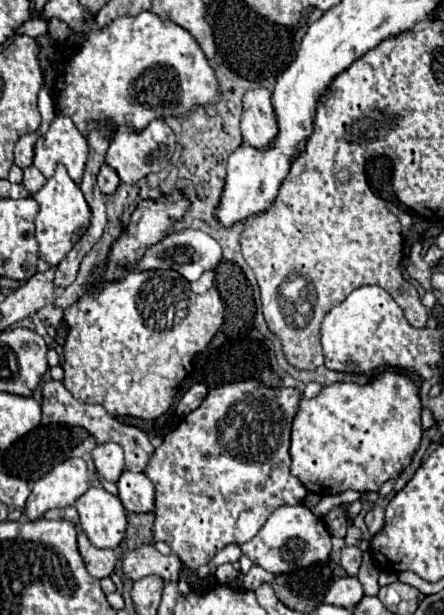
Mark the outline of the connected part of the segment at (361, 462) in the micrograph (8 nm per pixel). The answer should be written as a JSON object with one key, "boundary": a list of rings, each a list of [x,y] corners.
{"boundary":[[[385,370],[369,384],[333,382],[315,398],[301,398],[299,402],[291,426],[291,474],[299,478],[309,492],[319,496],[341,494],[345,490],[377,492],[381,484],[399,478],[399,474],[411,464],[413,454],[419,450],[421,436],[419,386],[407,374]]]}

